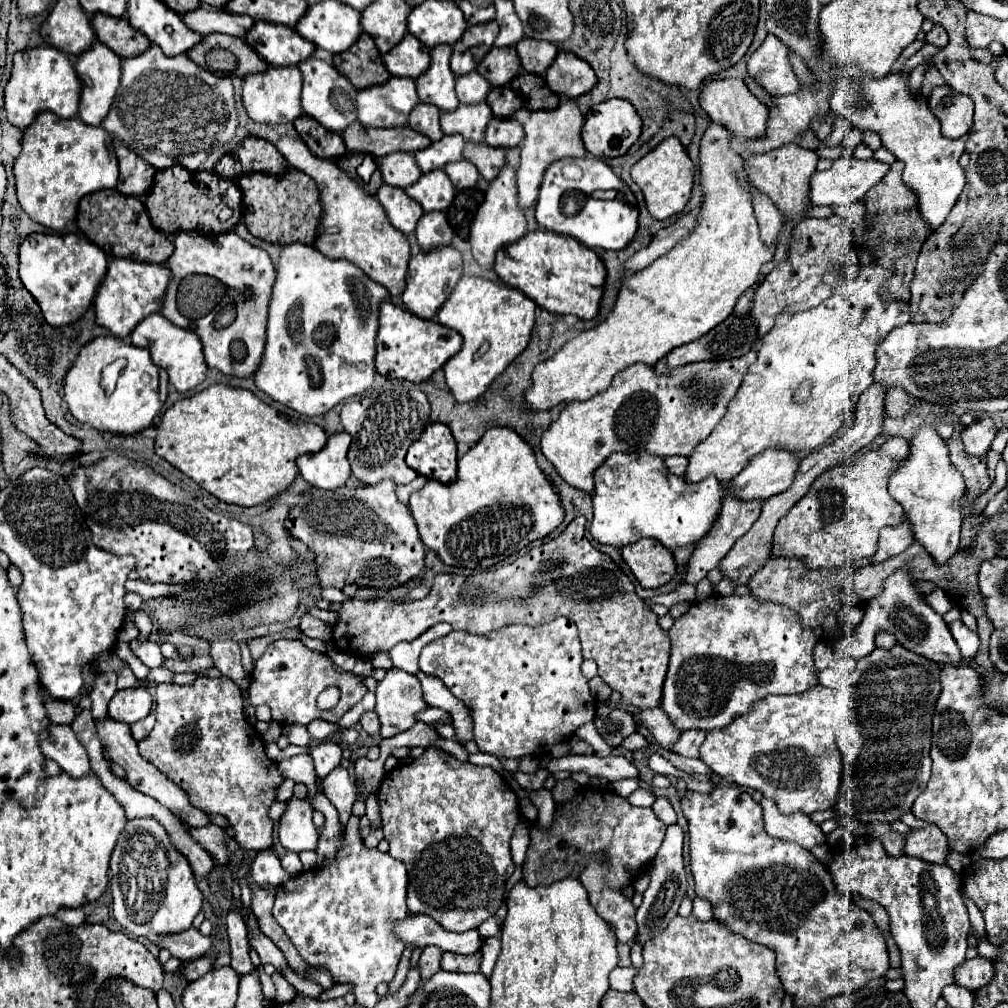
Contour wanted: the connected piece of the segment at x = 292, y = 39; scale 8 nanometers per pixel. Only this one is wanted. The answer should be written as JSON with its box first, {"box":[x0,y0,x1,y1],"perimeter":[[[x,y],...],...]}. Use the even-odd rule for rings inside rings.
{"box":[245,21,315,67],"perimeter":[[[257,21],[245,41],[271,65],[289,67],[313,57],[315,45],[303,39],[295,29],[287,25],[275,25],[267,21]]]}

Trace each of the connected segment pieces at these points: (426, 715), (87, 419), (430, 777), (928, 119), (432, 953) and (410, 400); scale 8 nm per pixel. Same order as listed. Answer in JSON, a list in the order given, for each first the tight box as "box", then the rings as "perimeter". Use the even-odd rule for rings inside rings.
[{"box":[419,707,453,725],"perimeter":[[[429,707],[429,709],[425,709],[423,713],[419,713],[419,721],[423,721],[423,723],[443,723],[443,725],[451,725],[453,723],[453,719],[451,719],[451,715],[449,713],[445,713],[443,709],[437,709],[437,707]]]},{"box":[63,337,167,435],"perimeter":[[[97,337],[79,351],[77,361],[69,369],[65,377],[63,399],[77,421],[87,423],[101,433],[109,431],[113,435],[137,435],[153,427],[153,421],[167,399],[167,373],[151,363],[147,349],[139,349],[117,337]],[[119,357],[127,359],[127,367],[123,369],[123,405],[121,393],[105,397],[101,389],[103,367]]]},{"box":[377,747,519,933],"perimeter":[[[429,747],[423,757],[389,771],[381,781],[377,799],[389,855],[407,867],[407,907],[411,913],[425,913],[455,933],[477,929],[497,913],[503,905],[505,883],[515,869],[509,841],[519,821],[519,799],[495,769],[461,763],[455,757],[445,759],[445,751]]]},{"box":[829,73,969,229],"perimeter":[[[891,73],[885,79],[867,79],[863,87],[851,91],[851,83],[843,79],[835,95],[829,99],[831,111],[843,115],[859,129],[871,129],[881,135],[883,145],[905,163],[903,181],[915,193],[921,219],[937,229],[957,203],[967,179],[965,171],[959,165],[959,157],[965,149],[969,135],[959,139],[947,139],[941,135],[939,121],[931,115],[923,99],[915,99],[907,87],[907,77],[901,73]]]},{"box":[419,947,443,981],"perimeter":[[[425,947],[421,957],[419,957],[419,971],[421,971],[421,981],[427,981],[431,979],[433,973],[437,973],[441,967],[439,967],[439,955],[443,951],[439,951],[439,947]]]},{"box":[341,377,429,485],"perimeter":[[[385,377],[373,391],[371,397],[349,401],[341,409],[343,431],[353,437],[349,447],[351,473],[365,485],[377,485],[383,479],[391,479],[397,485],[409,485],[417,473],[407,467],[405,453],[415,443],[429,423],[429,401],[421,389],[411,381],[399,381]]]}]

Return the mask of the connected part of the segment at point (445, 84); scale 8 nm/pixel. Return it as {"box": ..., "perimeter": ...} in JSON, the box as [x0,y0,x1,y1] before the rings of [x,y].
{"box":[415,45,459,111],"perimeter":[[[449,45],[433,47],[431,67],[415,81],[421,103],[431,103],[441,111],[455,111],[455,107],[459,107],[455,95],[455,75],[449,69],[449,59],[451,59]]]}

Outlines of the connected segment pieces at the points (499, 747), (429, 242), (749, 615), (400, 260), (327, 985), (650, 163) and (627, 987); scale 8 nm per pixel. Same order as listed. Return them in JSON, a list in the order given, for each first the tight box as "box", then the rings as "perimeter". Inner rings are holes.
[{"box":[419,617,595,759],"perimeter":[[[557,617],[539,627],[507,625],[483,637],[451,631],[447,637],[425,645],[419,659],[423,673],[439,677],[445,687],[467,705],[473,717],[473,735],[479,749],[509,759],[521,755],[545,757],[551,753],[553,745],[567,741],[581,725],[593,721],[595,699],[589,693],[589,681],[581,673],[581,663],[583,657],[577,627],[567,617]]]},{"box":[415,211,453,251],"perimeter":[[[435,211],[435,213],[425,213],[415,229],[417,235],[417,243],[421,247],[421,251],[433,251],[435,247],[445,247],[451,245],[453,239],[453,231],[447,223],[445,213]]]},{"box":[661,595,817,731],"perimeter":[[[711,595],[705,601],[693,603],[691,609],[681,615],[667,633],[671,639],[671,661],[663,685],[661,709],[681,731],[709,731],[717,727],[727,727],[735,717],[747,713],[751,709],[751,703],[755,703],[757,699],[763,699],[767,695],[801,693],[817,683],[811,659],[817,639],[811,631],[799,627],[795,613],[787,611],[787,607],[759,603],[751,595]]]},{"box":[277,137,411,295],"perimeter":[[[281,137],[277,149],[293,169],[303,171],[319,185],[321,205],[325,213],[321,219],[321,227],[317,231],[315,247],[329,259],[351,261],[367,277],[383,285],[389,291],[389,295],[401,295],[405,291],[407,263],[411,259],[409,241],[401,231],[397,231],[389,223],[381,203],[375,197],[367,195],[345,171],[341,171],[335,165],[335,161],[315,157],[301,139]]]},{"box":[305,965,335,989],"perimeter":[[[309,965],[305,969],[305,977],[317,985],[321,985],[323,989],[331,989],[335,985],[335,979],[331,977],[331,973],[327,971],[327,967],[313,967]]]},{"box":[631,137,695,219],"perimeter":[[[667,137],[651,153],[647,153],[641,161],[633,165],[631,177],[641,187],[649,213],[655,219],[669,219],[681,213],[689,203],[691,187],[693,187],[693,171],[695,171],[695,165],[689,159],[681,141],[677,137]]]},{"box":[609,967,637,991],"perimeter":[[[615,967],[615,971],[609,977],[611,989],[617,991],[633,991],[633,977],[637,969],[635,967]]]}]

